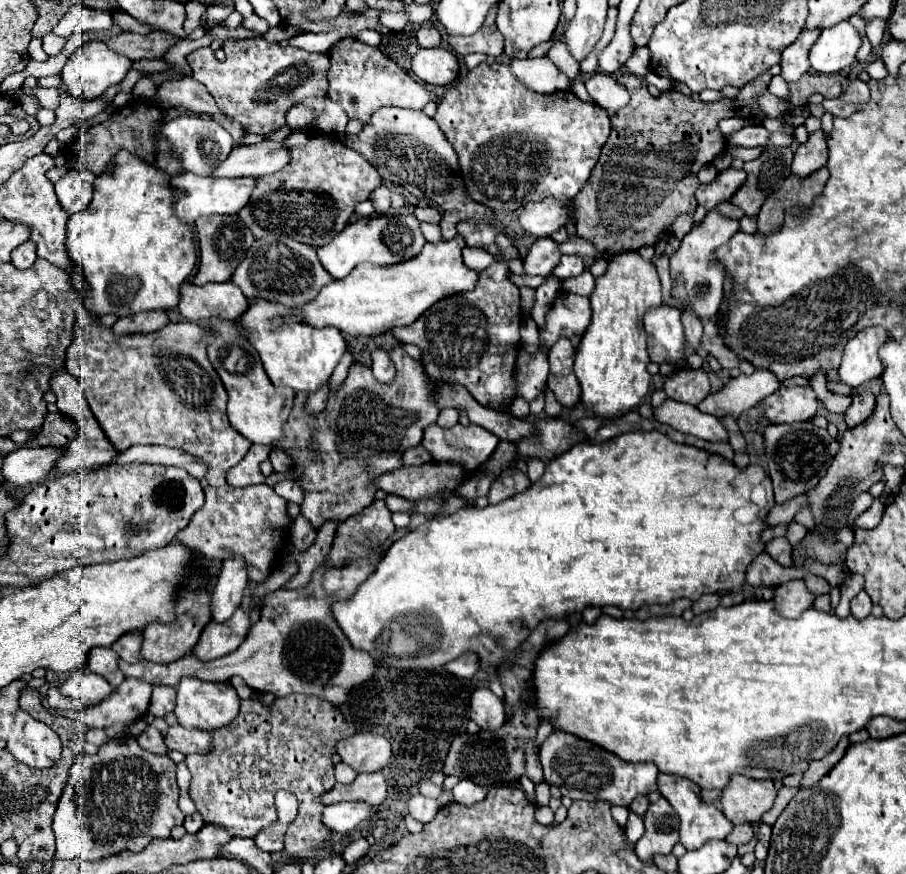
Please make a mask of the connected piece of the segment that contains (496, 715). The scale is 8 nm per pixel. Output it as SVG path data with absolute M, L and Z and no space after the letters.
M477 688L471 694L471 710L469 718L481 730L495 730L505 722L505 706L503 700L497 698L489 688Z

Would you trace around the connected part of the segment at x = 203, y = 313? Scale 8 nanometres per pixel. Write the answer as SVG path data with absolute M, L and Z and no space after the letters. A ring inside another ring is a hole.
M187 282L181 288L181 300L177 308L189 322L201 322L209 318L237 322L247 312L249 300L243 296L241 288L231 282L205 286Z

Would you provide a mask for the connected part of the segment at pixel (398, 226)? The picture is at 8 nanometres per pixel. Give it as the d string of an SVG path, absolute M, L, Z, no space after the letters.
M413 214L357 218L355 222L349 222L329 244L317 248L317 258L335 280L341 280L361 262L375 266L391 266L411 260L421 252L423 244L425 238L419 230L419 220Z

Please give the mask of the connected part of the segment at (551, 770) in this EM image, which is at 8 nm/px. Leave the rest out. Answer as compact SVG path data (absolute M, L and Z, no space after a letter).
M553 730L539 750L545 782L557 786L571 800L605 800L617 806L629 806L635 796L657 790L657 766L653 762L625 762L613 752L583 740L565 730Z

